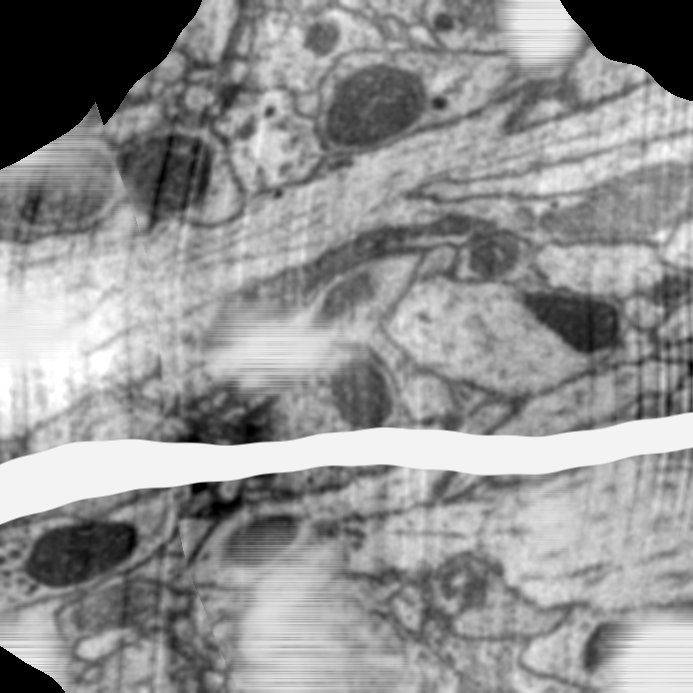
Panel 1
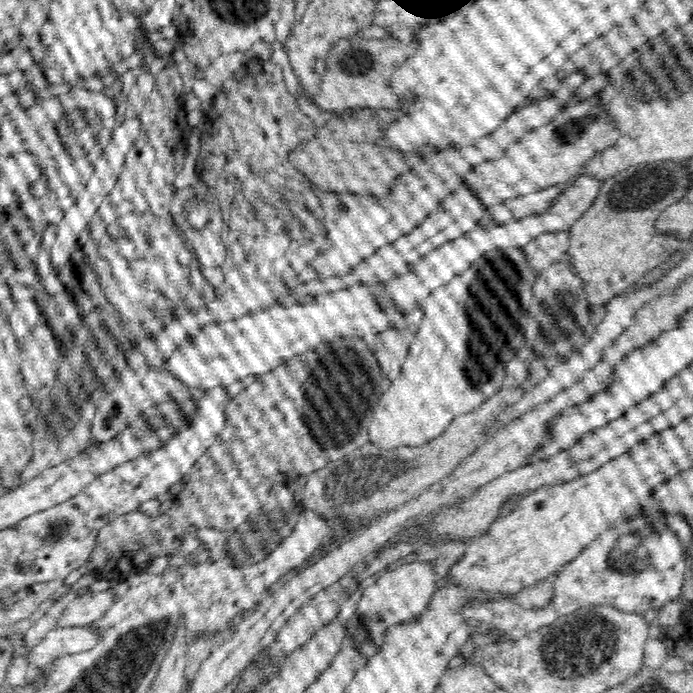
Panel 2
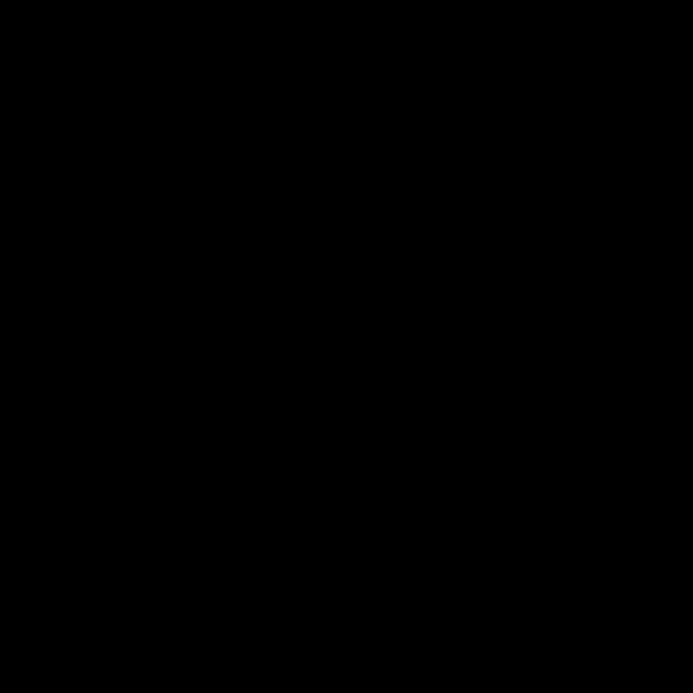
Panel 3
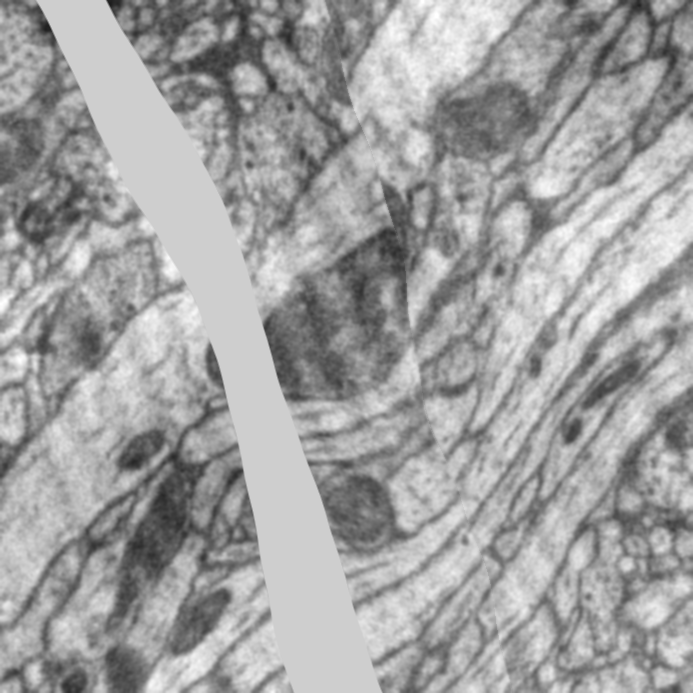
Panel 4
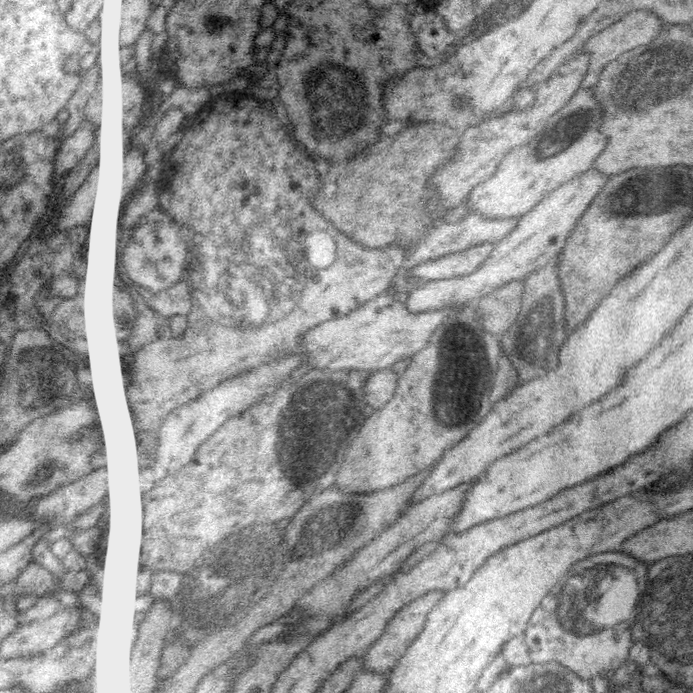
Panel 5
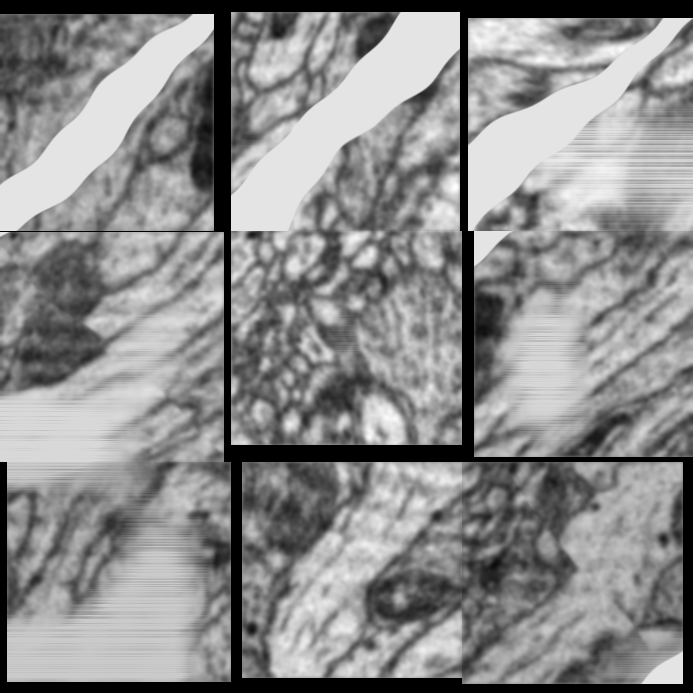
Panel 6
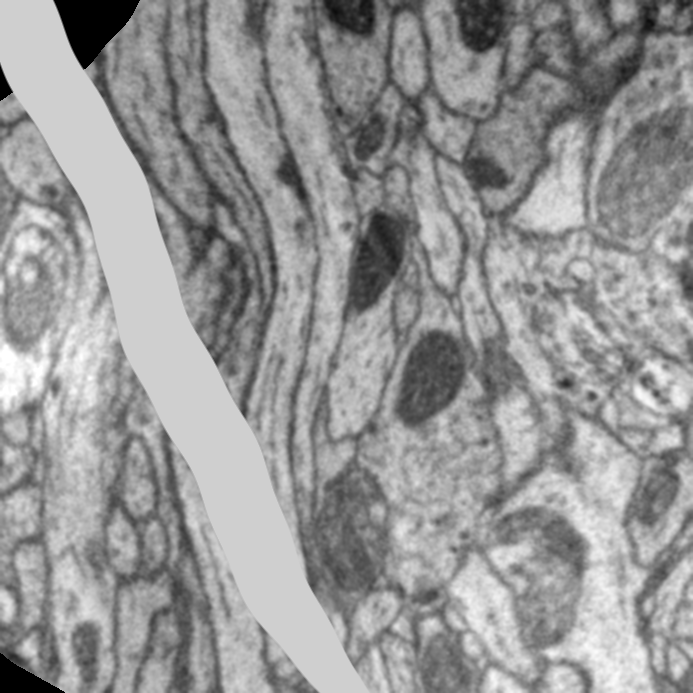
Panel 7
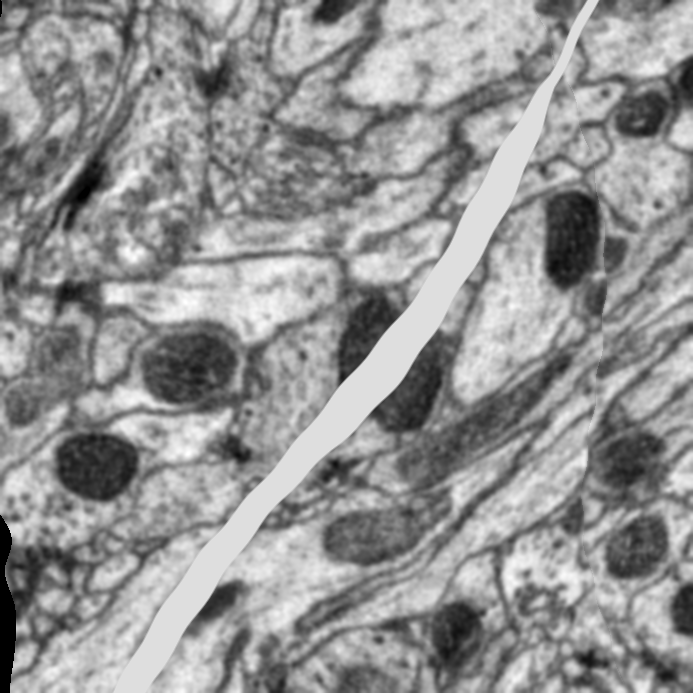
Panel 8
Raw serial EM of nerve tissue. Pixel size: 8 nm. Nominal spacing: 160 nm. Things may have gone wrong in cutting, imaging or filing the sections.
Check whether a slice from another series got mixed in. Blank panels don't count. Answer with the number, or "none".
none

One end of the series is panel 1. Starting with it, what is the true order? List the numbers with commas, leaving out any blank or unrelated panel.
1, 8, 2, 5, 7, 6, 4

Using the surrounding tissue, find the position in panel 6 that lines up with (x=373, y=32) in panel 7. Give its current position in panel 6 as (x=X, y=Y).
(x=334, y=69)

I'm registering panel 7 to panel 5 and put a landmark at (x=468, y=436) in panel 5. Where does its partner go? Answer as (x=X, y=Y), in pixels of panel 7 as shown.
(x=347, y=270)

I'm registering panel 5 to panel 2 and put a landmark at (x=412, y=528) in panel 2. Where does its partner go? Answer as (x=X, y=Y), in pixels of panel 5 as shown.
(x=400, y=563)

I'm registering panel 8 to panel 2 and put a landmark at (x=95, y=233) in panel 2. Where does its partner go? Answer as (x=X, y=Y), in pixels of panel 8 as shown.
(x=105, y=178)

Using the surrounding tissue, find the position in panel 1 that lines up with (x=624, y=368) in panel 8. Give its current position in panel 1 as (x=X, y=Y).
(x=434, y=165)

